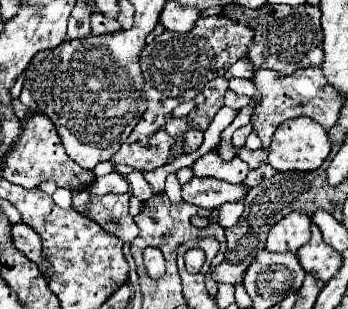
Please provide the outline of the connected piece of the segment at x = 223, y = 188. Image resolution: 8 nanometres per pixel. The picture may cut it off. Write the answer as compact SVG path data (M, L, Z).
M192 177L186 185L182 185L182 199L202 209L220 207L222 203L228 203L228 201L242 201L246 193L248 193L248 187L244 183L232 185L232 183L224 183L222 179Z

